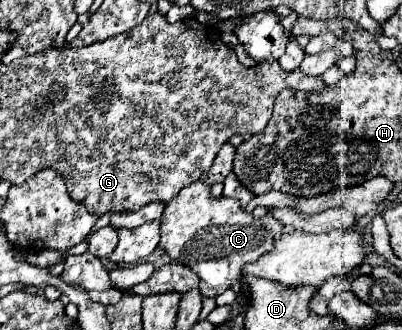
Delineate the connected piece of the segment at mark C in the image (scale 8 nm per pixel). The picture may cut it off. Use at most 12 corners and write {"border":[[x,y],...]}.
{"border":[[204,181],[166,205],[160,247],[200,277],[234,287],[242,265],[284,235]]}

